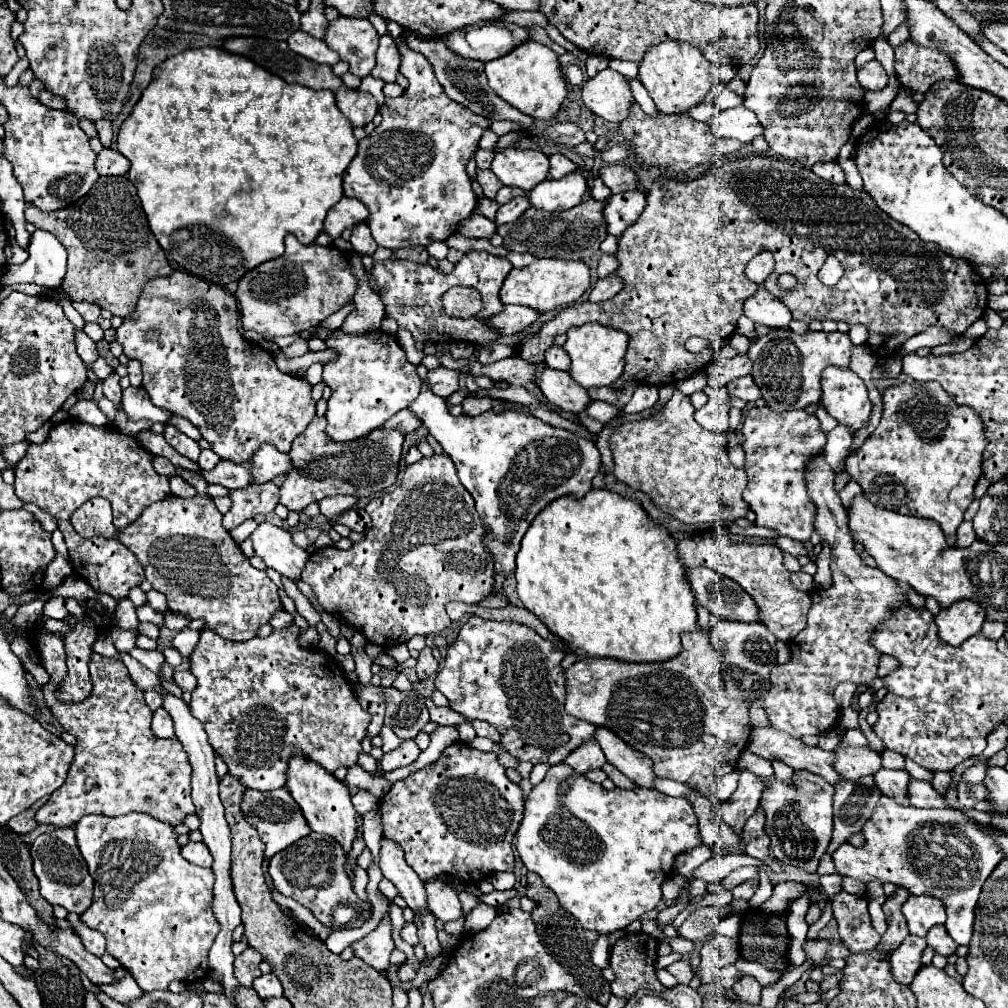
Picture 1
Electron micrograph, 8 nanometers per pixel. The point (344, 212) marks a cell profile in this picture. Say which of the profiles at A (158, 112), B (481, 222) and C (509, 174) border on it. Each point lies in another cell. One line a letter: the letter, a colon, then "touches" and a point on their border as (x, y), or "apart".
A: touches (329, 209)
B: apart
C: apart

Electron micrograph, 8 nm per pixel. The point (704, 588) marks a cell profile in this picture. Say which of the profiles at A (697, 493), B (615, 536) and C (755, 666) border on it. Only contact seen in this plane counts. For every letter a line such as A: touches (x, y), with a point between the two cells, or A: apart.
A: apart
B: touches (690, 586)
C: touches (738, 620)

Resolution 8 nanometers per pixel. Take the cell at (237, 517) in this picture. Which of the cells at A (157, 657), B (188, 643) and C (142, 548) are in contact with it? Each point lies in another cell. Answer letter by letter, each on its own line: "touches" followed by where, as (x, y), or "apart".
A: apart
B: apart
C: touches (223, 525)

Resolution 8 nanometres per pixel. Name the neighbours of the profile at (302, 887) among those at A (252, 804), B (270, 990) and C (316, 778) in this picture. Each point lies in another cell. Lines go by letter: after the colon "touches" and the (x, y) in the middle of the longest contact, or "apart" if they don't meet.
A: touches (291, 843)
B: apart
C: touches (331, 838)

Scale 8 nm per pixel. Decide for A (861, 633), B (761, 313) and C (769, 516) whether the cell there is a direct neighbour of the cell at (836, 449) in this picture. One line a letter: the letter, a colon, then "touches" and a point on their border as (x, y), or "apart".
A: touches (828, 464)
B: apart
C: touches (824, 444)

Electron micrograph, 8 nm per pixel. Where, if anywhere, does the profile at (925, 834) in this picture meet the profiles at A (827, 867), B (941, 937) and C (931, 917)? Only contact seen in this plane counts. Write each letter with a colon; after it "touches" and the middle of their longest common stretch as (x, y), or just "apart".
A: touches (834, 863)
B: touches (950, 935)
C: touches (935, 898)

